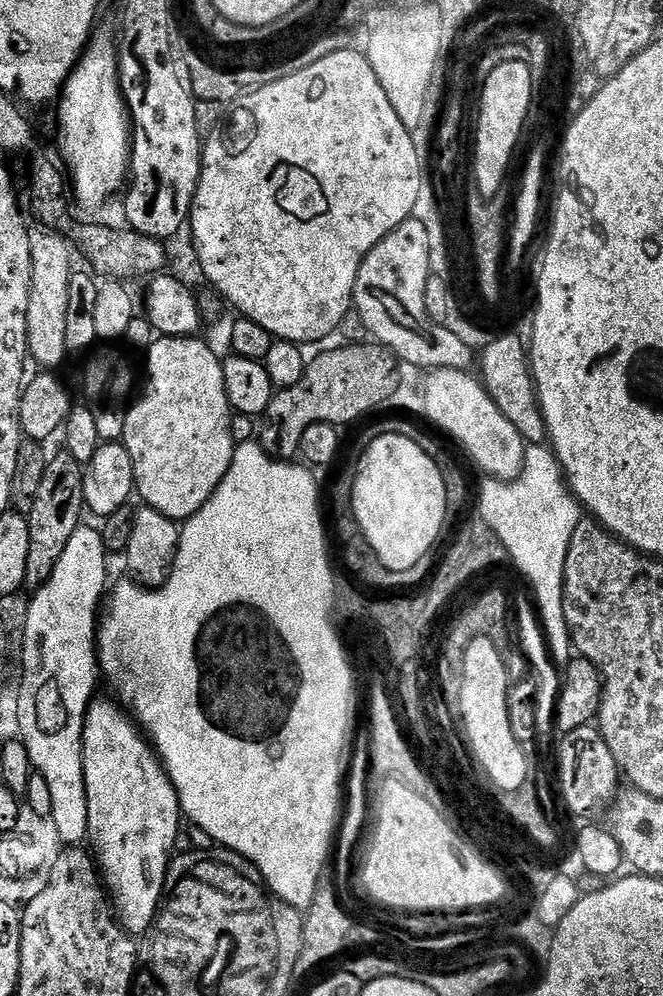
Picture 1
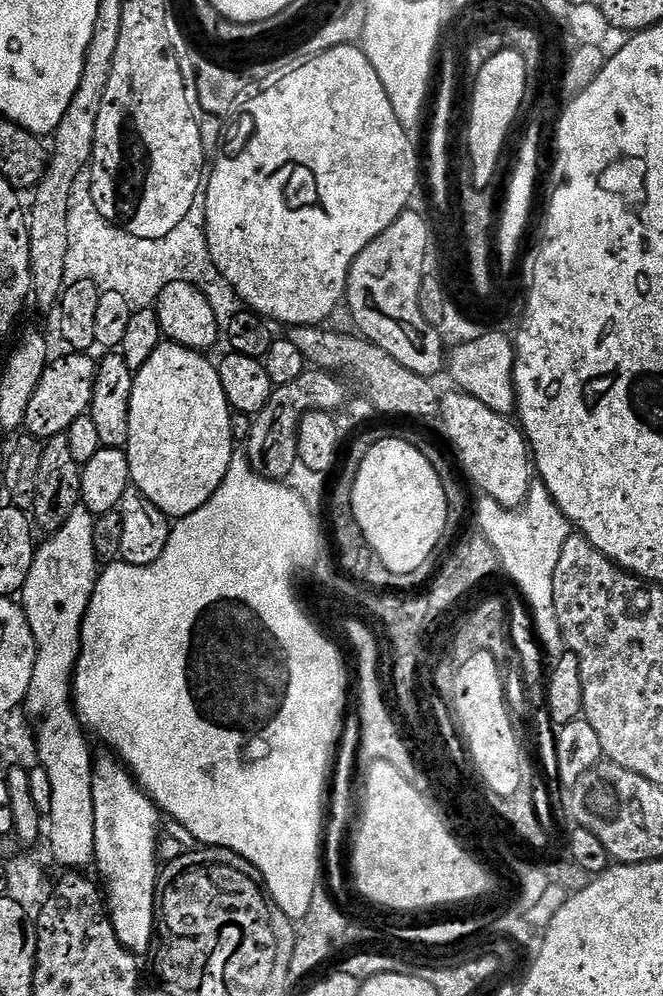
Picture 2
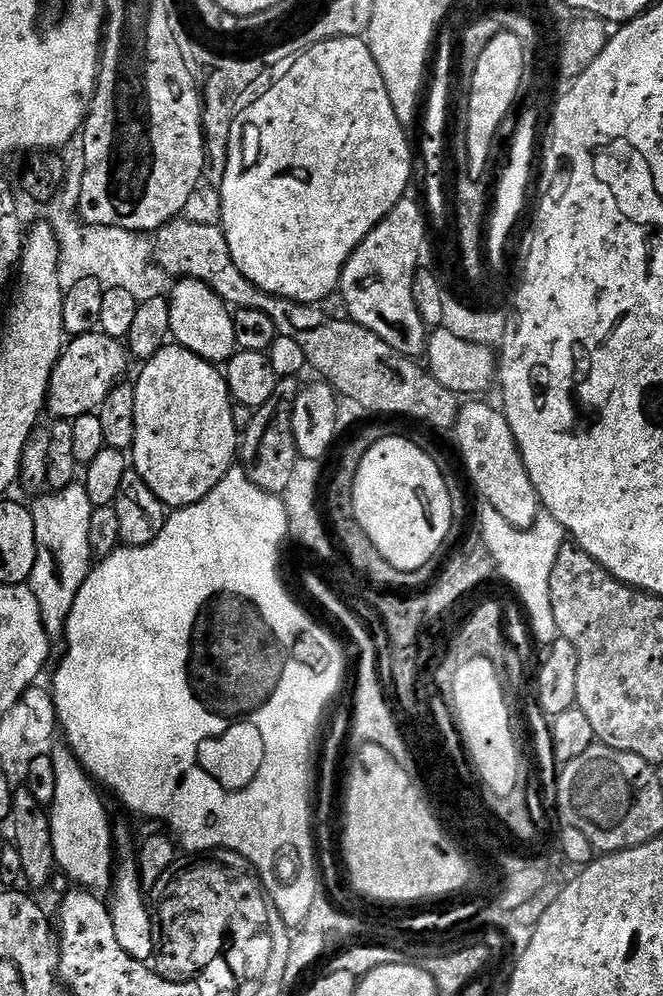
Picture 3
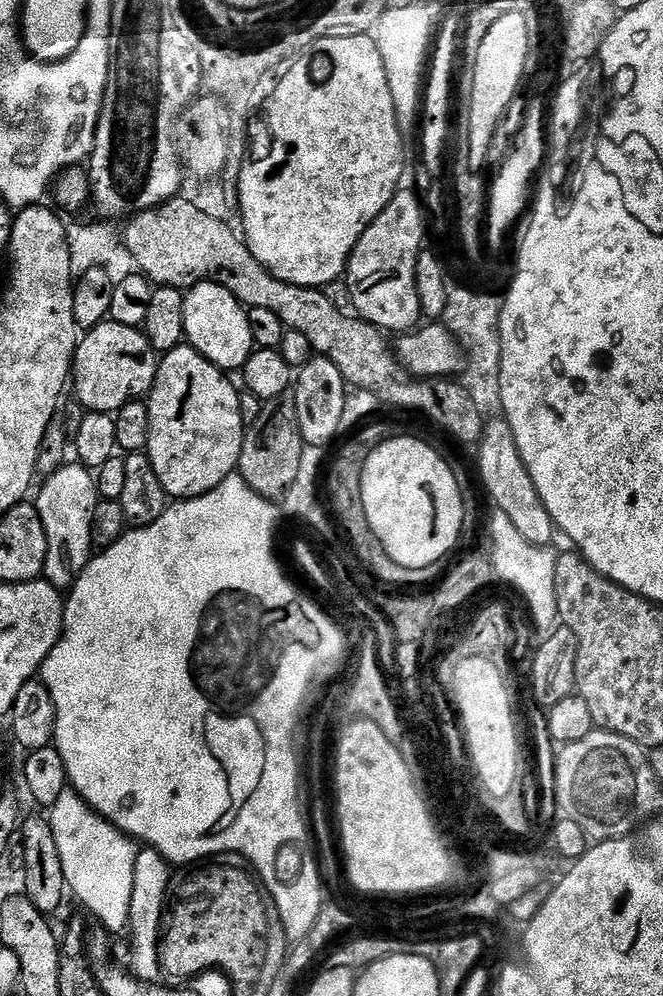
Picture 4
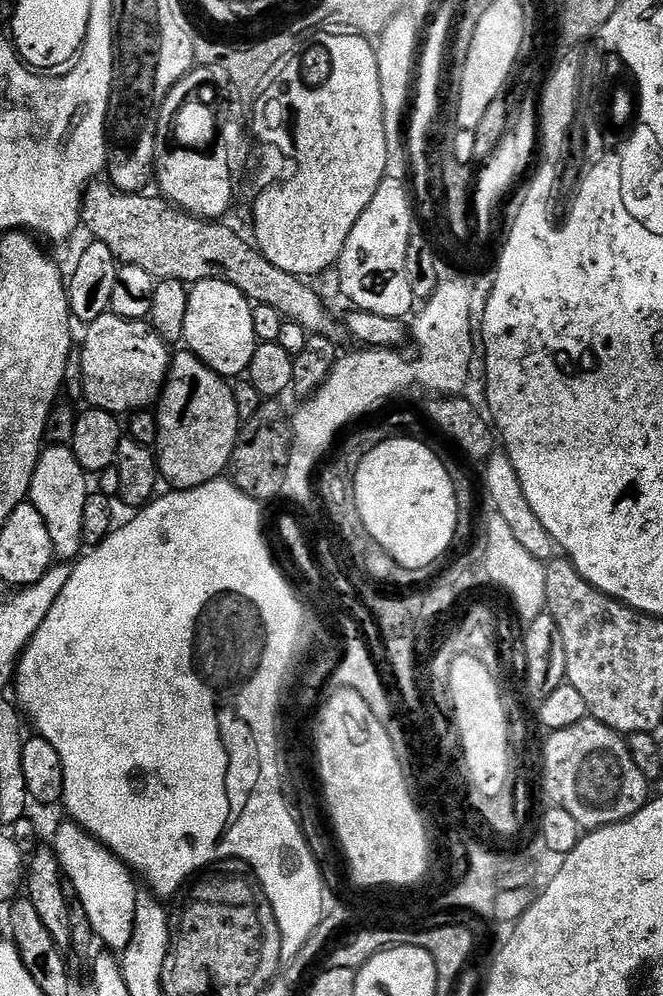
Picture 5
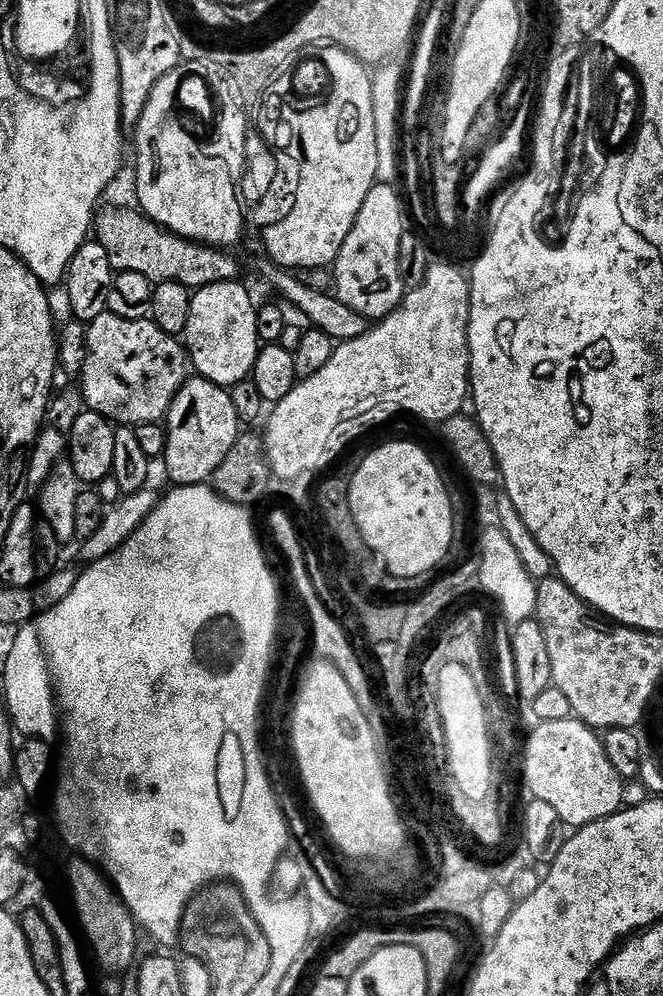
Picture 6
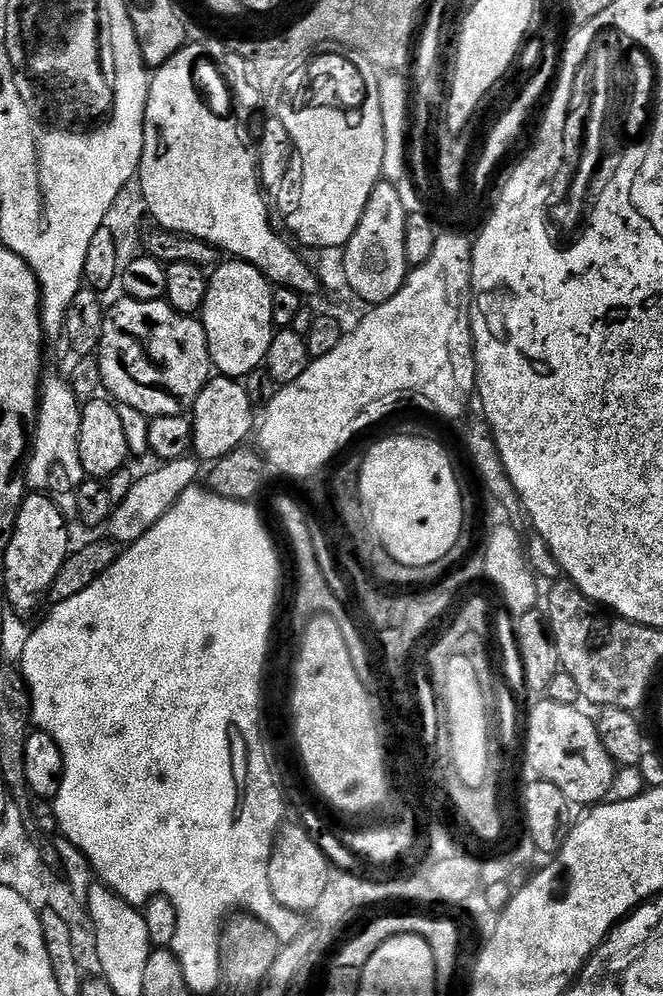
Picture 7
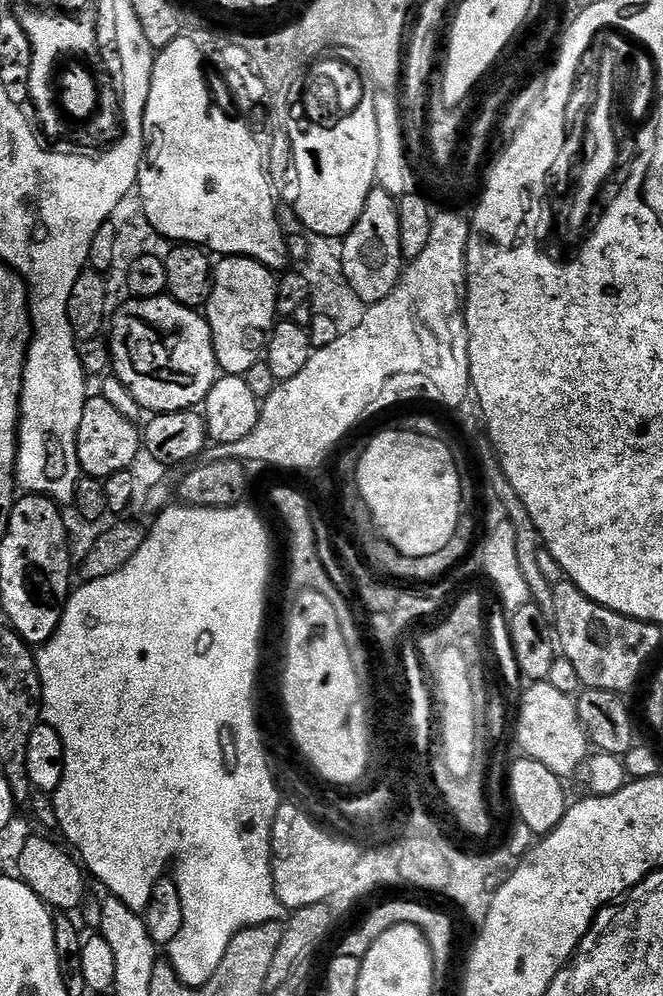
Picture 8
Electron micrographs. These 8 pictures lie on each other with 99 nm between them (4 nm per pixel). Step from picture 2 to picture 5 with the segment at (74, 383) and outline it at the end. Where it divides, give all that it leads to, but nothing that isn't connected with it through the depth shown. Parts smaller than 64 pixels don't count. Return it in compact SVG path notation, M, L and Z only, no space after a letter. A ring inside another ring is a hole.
M108 311L102 318L93 324L87 325L84 336L84 345L79 345L78 355L82 362L84 375L84 399L93 408L101 408L103 412L121 414L135 414L141 410L148 410L159 401L164 381L168 378L170 363L169 345L153 330L147 319L127 320Z

